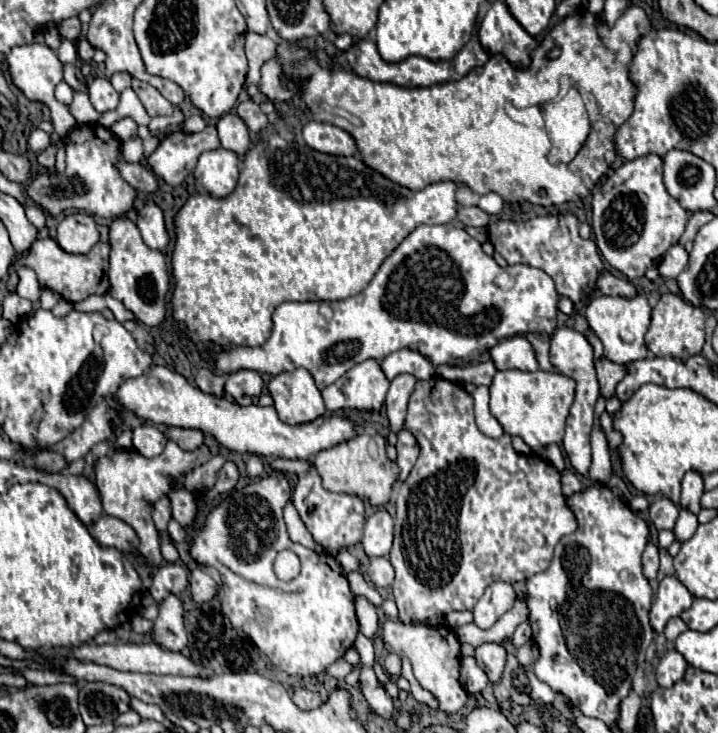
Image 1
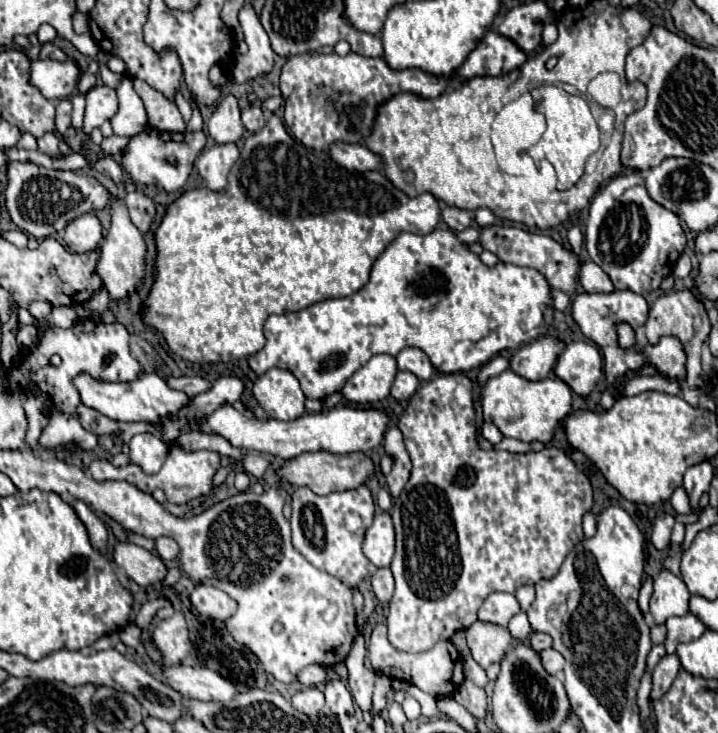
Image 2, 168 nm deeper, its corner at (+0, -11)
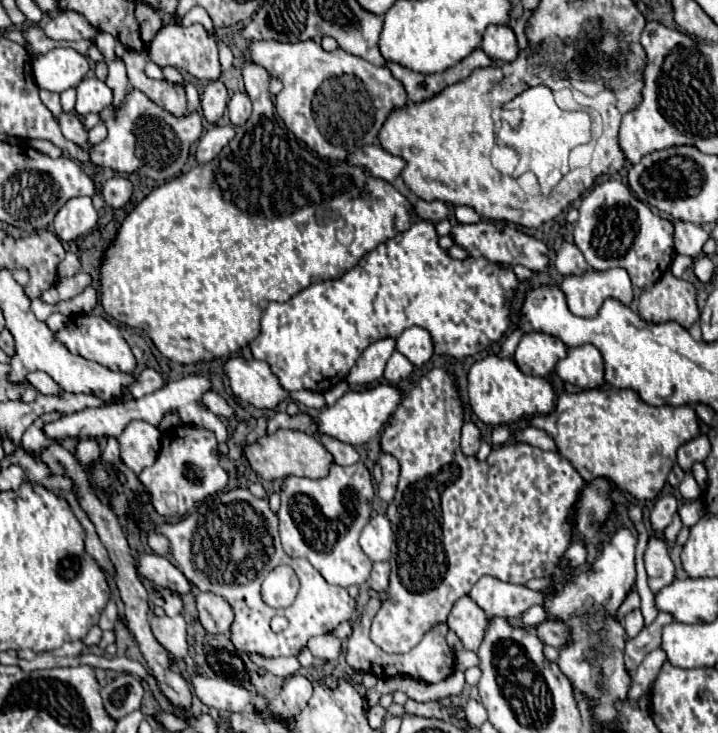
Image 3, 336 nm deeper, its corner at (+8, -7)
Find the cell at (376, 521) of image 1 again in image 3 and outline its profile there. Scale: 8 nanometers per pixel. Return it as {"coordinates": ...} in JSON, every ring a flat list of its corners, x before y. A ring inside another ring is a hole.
{"coordinates":[[386,515,372,517,360,535,360,547,370,561,388,561,392,543,394,533]]}

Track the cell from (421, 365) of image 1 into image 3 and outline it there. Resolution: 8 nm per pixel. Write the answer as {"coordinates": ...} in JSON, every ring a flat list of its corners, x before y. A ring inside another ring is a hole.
{"coordinates":[[410,327,396,339,396,349,406,355,412,365,422,367,434,353,432,337,424,327]]}

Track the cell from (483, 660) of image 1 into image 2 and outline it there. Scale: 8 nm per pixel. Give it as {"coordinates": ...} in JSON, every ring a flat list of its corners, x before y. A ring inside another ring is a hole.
{"coordinates":[[476,621,466,629,466,641,474,661,482,669,488,669,494,661,500,661,502,655,508,651,512,637,504,627]]}

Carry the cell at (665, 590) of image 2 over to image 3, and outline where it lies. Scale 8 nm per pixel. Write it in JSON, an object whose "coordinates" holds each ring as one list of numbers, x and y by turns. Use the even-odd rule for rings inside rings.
{"coordinates":[[652,535,648,539,644,551,644,563,648,571,648,585,654,593,674,581,674,563,670,561,666,541,660,535]]}

